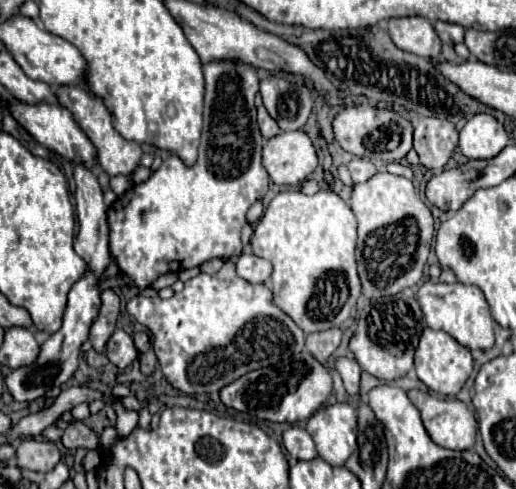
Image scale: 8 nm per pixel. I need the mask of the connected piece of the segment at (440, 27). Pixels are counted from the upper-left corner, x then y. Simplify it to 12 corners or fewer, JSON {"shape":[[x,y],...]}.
{"shape":[[437,20],[433,28],[445,44],[463,42],[459,24]]}

